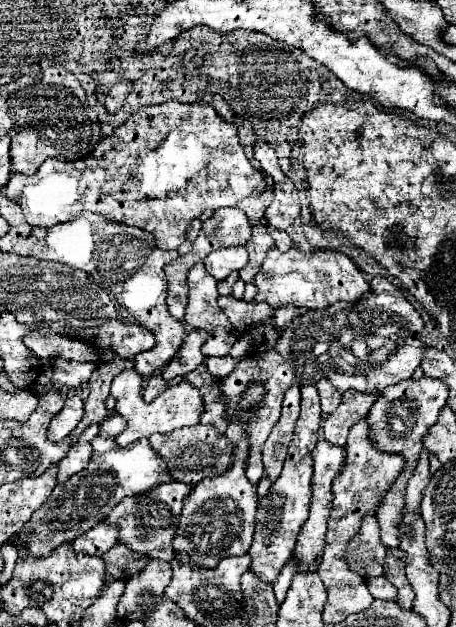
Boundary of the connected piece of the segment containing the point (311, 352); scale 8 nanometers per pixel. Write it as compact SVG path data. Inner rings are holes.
M375 276L369 284L371 292L363 294L363 298L357 302L335 302L323 310L309 310L293 318L289 328L283 328L275 350L259 356L249 354L227 378L221 380L221 390L227 396L227 416L235 412L235 406L239 404L249 380L265 382L267 394L263 402L253 408L251 414L243 414L249 422L247 432L251 458L247 466L247 478L251 484L259 484L265 474L261 448L281 416L281 402L287 388L317 384L319 378L329 378L341 394L353 388L367 394L377 392L377 396L381 396L387 386L411 378L419 366L425 350L425 342L421 340L425 322L421 314L387 278ZM331 338L335 338L339 348L331 348Z

